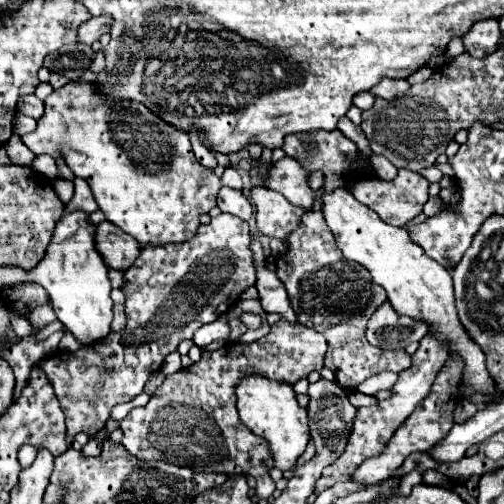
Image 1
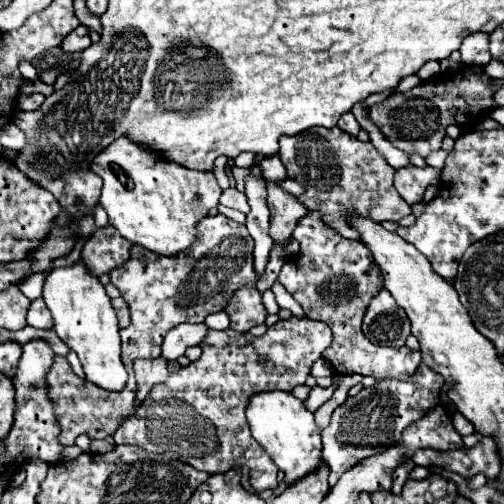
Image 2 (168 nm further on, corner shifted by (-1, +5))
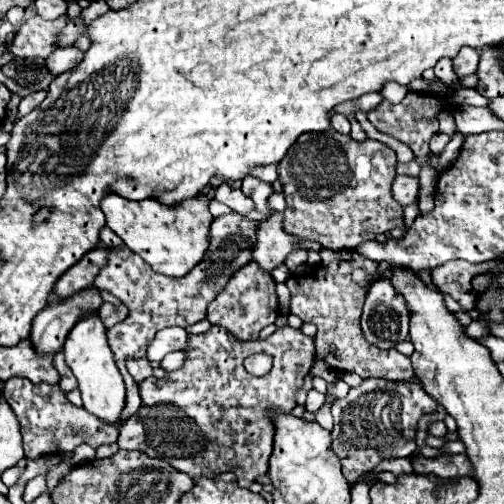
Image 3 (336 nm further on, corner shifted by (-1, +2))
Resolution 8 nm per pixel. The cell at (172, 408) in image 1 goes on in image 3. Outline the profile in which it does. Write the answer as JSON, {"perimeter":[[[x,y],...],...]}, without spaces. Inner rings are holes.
{"perimeter":[[[212,326],[212,328],[210,328],[208,332],[204,332],[204,334],[190,336],[186,352],[188,352],[188,358],[186,358],[186,362],[184,362],[184,366],[182,366],[180,370],[170,372],[166,378],[150,376],[150,378],[146,378],[146,380],[140,384],[142,408],[122,424],[122,428],[120,428],[120,436],[118,436],[118,448],[122,448],[122,450],[142,450],[144,454],[148,454],[148,456],[152,456],[152,458],[160,456],[162,460],[168,460],[168,464],[172,464],[174,468],[178,468],[178,470],[190,474],[192,478],[198,478],[198,476],[208,476],[208,478],[210,478],[210,476],[218,476],[220,472],[234,470],[234,474],[236,474],[236,478],[238,478],[238,484],[244,486],[244,488],[248,488],[252,482],[256,482],[258,478],[262,478],[262,476],[268,474],[268,460],[270,460],[270,456],[272,456],[272,436],[274,436],[274,426],[272,426],[270,418],[266,416],[266,412],[268,412],[268,410],[272,410],[272,412],[290,412],[290,410],[296,406],[296,394],[298,394],[298,390],[302,388],[302,384],[304,384],[304,376],[310,372],[312,362],[314,362],[314,354],[316,354],[314,338],[302,334],[300,330],[294,330],[294,328],[290,328],[290,326],[284,326],[284,328],[278,328],[268,340],[242,342],[242,340],[236,340],[234,336],[228,336],[228,332],[224,332],[224,328],[216,328],[216,326]],[[270,348],[272,348],[272,356],[274,356],[274,366],[272,366],[272,370],[270,370],[266,376],[262,376],[262,378],[248,374],[248,372],[244,370],[244,366],[242,366],[244,358],[250,356],[250,354],[254,354],[254,352],[270,352]]]}

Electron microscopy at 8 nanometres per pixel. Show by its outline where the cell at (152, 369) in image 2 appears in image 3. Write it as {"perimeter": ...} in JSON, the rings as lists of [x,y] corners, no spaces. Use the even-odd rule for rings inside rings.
{"perimeter":[[[130,358],[130,360],[126,360],[126,368],[128,368],[128,372],[132,374],[132,378],[134,378],[136,382],[142,382],[142,380],[146,380],[148,376],[154,374],[154,370],[152,370],[152,366],[150,366],[150,362],[148,362],[146,358],[140,358],[140,360]]]}

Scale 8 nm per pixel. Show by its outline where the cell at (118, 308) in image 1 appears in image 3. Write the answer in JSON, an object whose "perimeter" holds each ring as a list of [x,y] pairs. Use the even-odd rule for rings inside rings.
{"perimeter":[[[104,302],[104,304],[100,306],[100,316],[102,316],[102,322],[104,322],[104,326],[106,326],[106,328],[112,328],[114,324],[122,322],[122,320],[128,316],[128,308],[126,308],[124,304],[120,304],[120,306],[114,306],[114,304],[108,304],[108,302]]]}

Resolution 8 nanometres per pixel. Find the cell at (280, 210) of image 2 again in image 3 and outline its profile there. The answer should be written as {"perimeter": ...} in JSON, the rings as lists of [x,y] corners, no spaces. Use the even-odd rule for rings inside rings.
{"perimeter":[[[272,212],[270,218],[258,226],[258,242],[252,256],[254,262],[258,262],[266,272],[270,272],[272,268],[280,266],[294,250],[319,251],[321,248],[318,242],[288,236],[288,232],[284,232],[284,214]]]}

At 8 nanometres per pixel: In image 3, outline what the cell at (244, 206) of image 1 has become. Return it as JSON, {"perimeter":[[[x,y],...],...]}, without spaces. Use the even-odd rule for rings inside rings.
{"perimeter":[[[226,182],[216,188],[216,200],[222,202],[222,204],[226,204],[226,206],[230,206],[234,212],[244,214],[244,216],[254,210],[252,200],[248,196],[244,196],[242,190],[230,188],[230,184],[226,184]]]}

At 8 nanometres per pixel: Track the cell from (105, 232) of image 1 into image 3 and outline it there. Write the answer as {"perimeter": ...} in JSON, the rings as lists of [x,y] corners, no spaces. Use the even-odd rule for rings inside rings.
{"perimeter":[[[98,246],[90,252],[86,252],[80,262],[76,262],[72,268],[68,268],[68,272],[64,272],[64,276],[60,276],[54,292],[62,298],[68,298],[68,296],[76,294],[78,290],[92,286],[100,268],[104,268],[104,264],[106,264],[106,258],[108,258],[106,246]]]}

